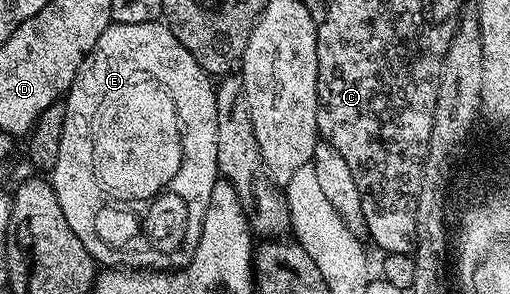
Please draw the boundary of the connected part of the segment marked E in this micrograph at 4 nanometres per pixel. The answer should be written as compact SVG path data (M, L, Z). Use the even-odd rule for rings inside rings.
M139 22L138 24L110 23L109 28L103 30L103 34L99 34L99 42L95 42L95 46L87 54L83 66L79 66L75 82L69 87L63 103L65 106L63 142L59 142L59 162L55 162L53 167L51 183L55 190L55 198L59 198L59 206L63 210L63 218L67 218L67 226L71 226L71 230L75 230L75 238L79 238L79 242L83 242L83 246L87 246L87 250L93 255L93 259L101 266L123 268L126 270L176 270L186 268L199 246L199 238L203 230L203 218L207 214L207 202L211 202L211 190L216 186L219 179L217 170L217 90L209 73L202 70L199 62L195 62L195 58L191 58L187 46L183 46L183 42L179 42L179 38L175 38L175 34L171 34L168 24L164 22Z

